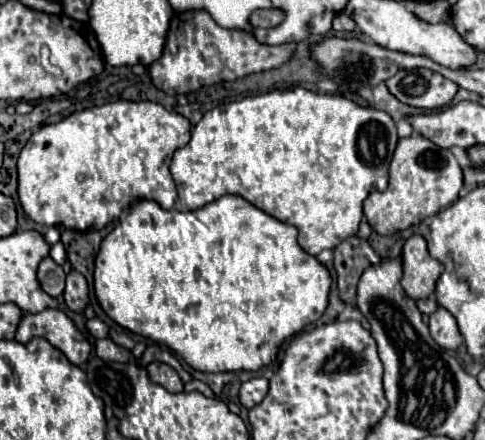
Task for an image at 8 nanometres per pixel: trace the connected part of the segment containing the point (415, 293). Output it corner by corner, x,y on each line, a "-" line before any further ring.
418,234
408,238
402,248
402,268
402,288
414,300
428,298
444,272
444,266
428,254
426,240

